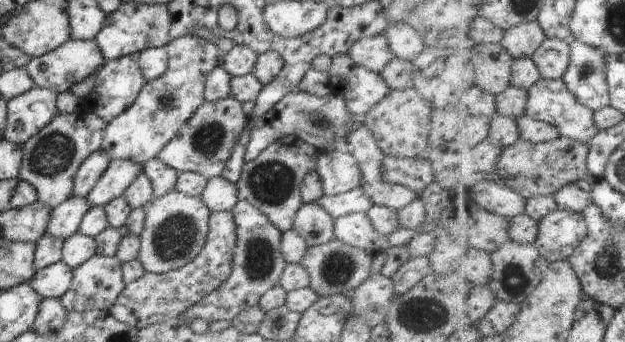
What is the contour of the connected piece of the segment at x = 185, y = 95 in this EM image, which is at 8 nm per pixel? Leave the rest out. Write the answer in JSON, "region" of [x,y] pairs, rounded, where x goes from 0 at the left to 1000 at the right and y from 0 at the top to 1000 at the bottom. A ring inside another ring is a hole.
{"region":[[[293,102],[262,135],[270,161],[267,208],[248,231],[234,237],[216,301],[184,342],[165,380],[162,436],[178,468],[213,471],[230,480],[251,462],[290,368],[330,298],[328,237],[331,219],[350,193],[350,143],[346,126],[331,120],[317,102]]]}

